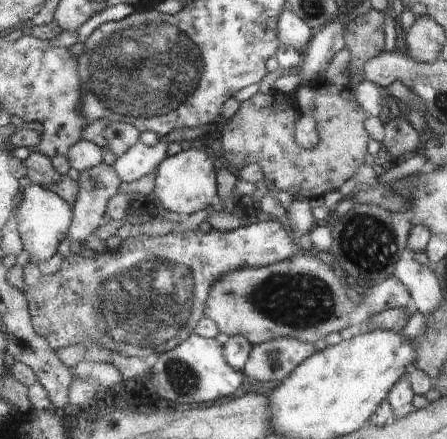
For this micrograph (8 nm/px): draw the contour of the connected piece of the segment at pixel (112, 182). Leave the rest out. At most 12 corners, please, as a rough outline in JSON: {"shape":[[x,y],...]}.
{"shape":[[101,163],[80,172],[67,239],[84,244],[104,223],[121,181]]}

